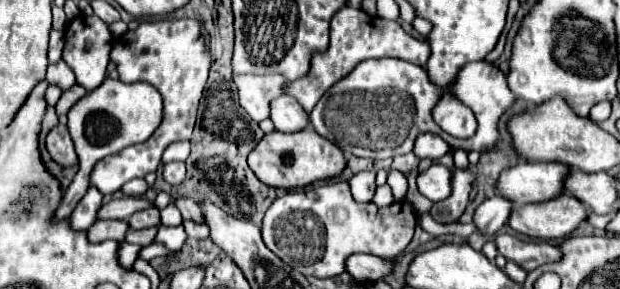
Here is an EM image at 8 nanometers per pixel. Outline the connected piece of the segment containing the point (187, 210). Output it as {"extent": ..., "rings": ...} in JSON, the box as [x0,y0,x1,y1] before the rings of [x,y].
{"extent":[171,197,203,223],"rings":[[[177,197],[177,199],[173,199],[171,203],[173,203],[179,211],[181,211],[183,219],[193,219],[193,221],[203,223],[203,217],[201,217],[201,207],[199,207],[193,199],[189,199],[189,197]]]}

